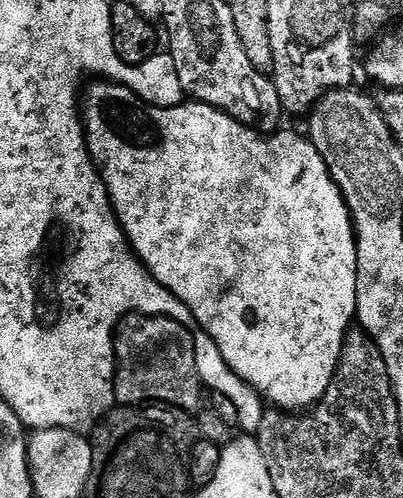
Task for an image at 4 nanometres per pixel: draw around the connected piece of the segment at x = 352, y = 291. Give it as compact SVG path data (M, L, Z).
M92 82L92 84L83 89L82 92L82 123L84 125L84 135L88 146L88 153L92 155L92 163L95 164L100 177L104 179L104 185L108 191L108 197L112 200L112 211L116 213L116 221L120 223L120 229L124 235L128 237L129 245L139 263L146 269L149 276L165 287L171 295L178 297L181 302L188 307L191 312L191 319L200 323L199 331L204 332L213 339L217 344L218 350L221 351L222 358L225 359L230 370L237 375L237 378L244 380L257 393L271 405L273 409L283 410L288 414L296 414L301 410L311 409L326 394L326 390L330 386L330 382L336 373L336 367L340 361L342 354L342 346L344 345L344 337L348 335L356 320L356 267L358 266L358 254L356 253L356 231L352 228L352 215L348 213L346 202L342 198L342 194L338 190L338 186L332 181L332 175L328 173L326 162L322 162L322 154L318 154L318 150L308 139L307 135L296 132L277 131L275 134L268 135L257 132L255 128L236 120L230 114L226 114L222 110L218 110L209 104L201 104L199 102L181 102L174 105L171 110L167 108L158 108L151 104L144 103L135 92L131 92L126 84L118 84L115 82Z

